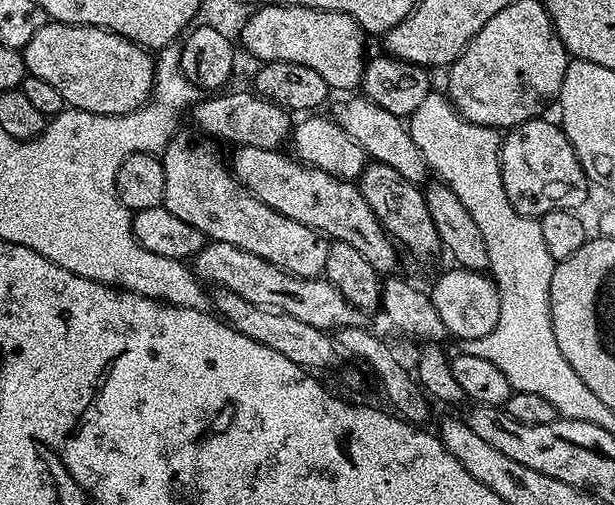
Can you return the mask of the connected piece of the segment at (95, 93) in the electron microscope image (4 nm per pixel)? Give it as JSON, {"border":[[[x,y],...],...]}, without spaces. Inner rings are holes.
{"border":[[[48,21],[21,52],[27,75],[49,81],[61,93],[68,108],[102,115],[124,115],[136,111],[155,89],[155,60],[152,52],[131,39],[103,27]]]}

